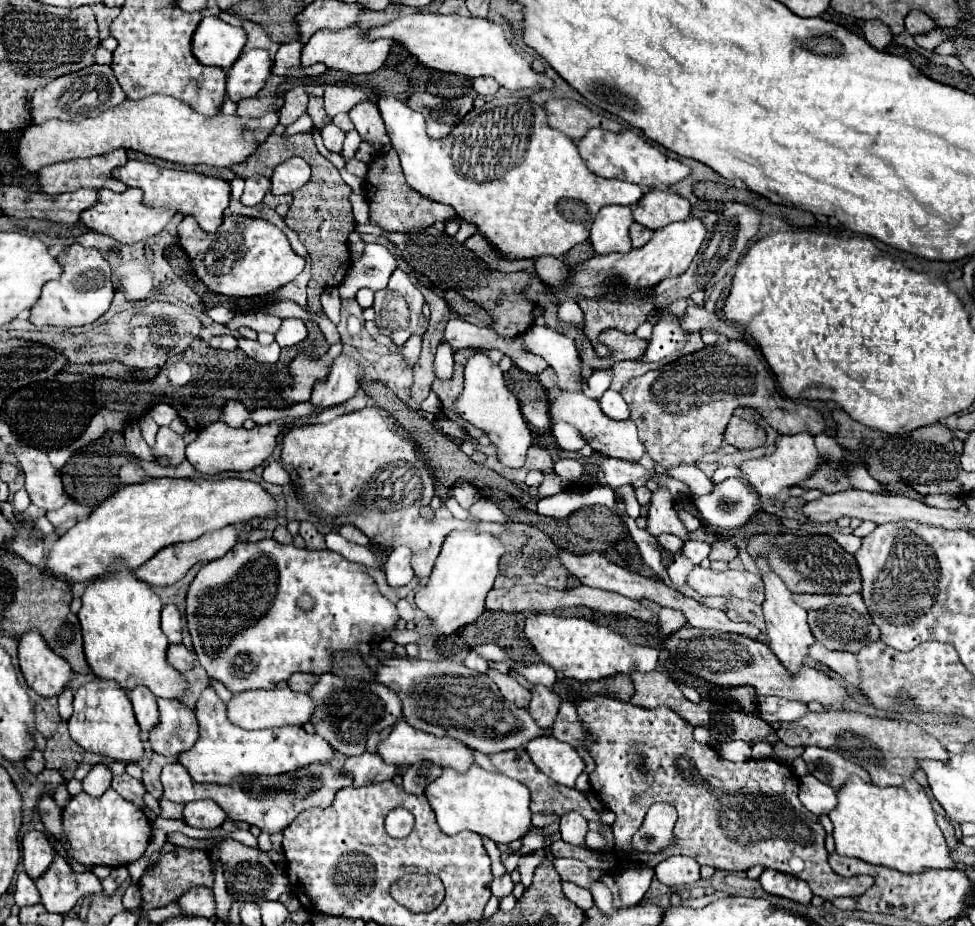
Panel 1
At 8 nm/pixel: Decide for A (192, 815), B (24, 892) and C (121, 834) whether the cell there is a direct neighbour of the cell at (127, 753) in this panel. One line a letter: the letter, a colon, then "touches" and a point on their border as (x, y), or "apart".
A: apart
B: apart
C: apart

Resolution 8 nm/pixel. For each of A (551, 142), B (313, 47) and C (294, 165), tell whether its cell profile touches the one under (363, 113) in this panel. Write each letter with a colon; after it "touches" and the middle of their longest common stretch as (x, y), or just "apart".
A: touches (384, 125)
B: apart
C: apart

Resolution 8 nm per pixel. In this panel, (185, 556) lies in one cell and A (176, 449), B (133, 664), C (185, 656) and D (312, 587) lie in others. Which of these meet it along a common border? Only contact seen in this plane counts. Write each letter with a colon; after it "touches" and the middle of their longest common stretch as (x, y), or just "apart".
A: apart
B: touches (141, 580)
C: apart
D: touches (224, 554)

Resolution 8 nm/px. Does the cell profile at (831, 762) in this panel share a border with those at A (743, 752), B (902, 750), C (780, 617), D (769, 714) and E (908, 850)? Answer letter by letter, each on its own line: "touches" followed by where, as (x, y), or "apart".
A: apart
B: touches (843, 757)
C: apart
D: apart
E: touches (858, 777)

